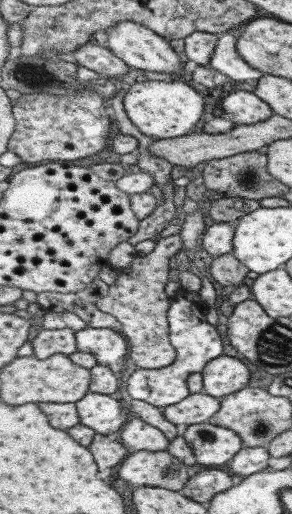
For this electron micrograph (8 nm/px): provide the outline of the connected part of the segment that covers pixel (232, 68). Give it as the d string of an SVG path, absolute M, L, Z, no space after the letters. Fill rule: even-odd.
M231 34L220 37L208 61L208 67L226 75L226 78L233 84L258 80L263 73L244 63L235 53L234 45L235 39Z

